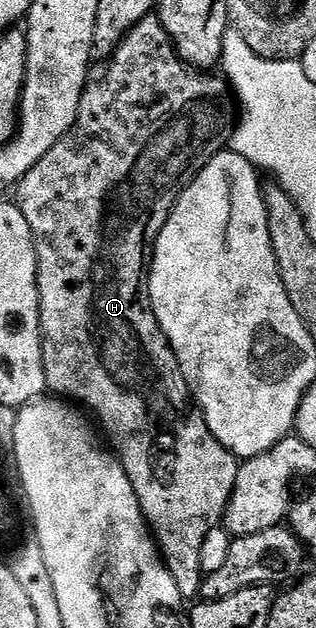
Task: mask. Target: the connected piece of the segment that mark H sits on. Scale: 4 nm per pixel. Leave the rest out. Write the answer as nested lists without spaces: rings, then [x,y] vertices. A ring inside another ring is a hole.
[[[152,16],[141,20],[121,40],[121,44],[111,55],[100,78],[92,77],[83,89],[81,104],[77,112],[77,120],[20,182],[17,183],[19,198],[17,205],[29,220],[29,228],[35,234],[35,251],[37,252],[37,288],[39,289],[39,307],[41,308],[41,332],[43,333],[43,363],[45,364],[45,380],[47,390],[63,400],[78,404],[84,411],[95,413],[94,421],[98,429],[111,441],[110,449],[119,463],[125,468],[125,476],[129,476],[129,484],[133,484],[133,492],[137,492],[137,500],[141,504],[143,519],[151,530],[151,536],[163,556],[169,576],[173,576],[173,584],[177,584],[177,592],[185,600],[199,598],[199,589],[205,577],[203,570],[203,545],[207,537],[223,521],[229,500],[237,484],[237,472],[241,465],[240,459],[222,446],[209,432],[209,424],[205,424],[205,416],[195,405],[191,389],[185,376],[179,371],[179,361],[157,320],[151,311],[149,296],[149,275],[151,274],[151,258],[155,255],[155,241],[165,228],[177,200],[185,192],[185,188],[228,145],[233,123],[237,118],[237,102],[226,79],[215,72],[196,70],[179,59],[175,47],[171,45],[171,37],[165,32],[161,20]]]

